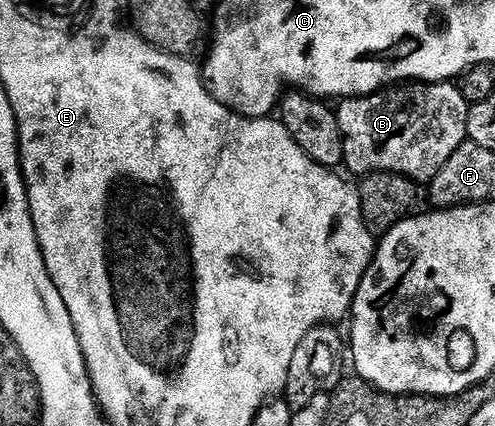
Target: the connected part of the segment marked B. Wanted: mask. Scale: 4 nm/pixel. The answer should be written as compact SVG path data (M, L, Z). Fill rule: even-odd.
M400 83L395 87L385 87L379 93L367 93L364 97L350 97L341 100L339 105L340 109L335 110L335 115L340 124L340 134L344 140L342 165L343 168L348 168L352 173L360 173L359 175L367 175L373 171L397 173L403 177L409 177L411 181L427 183L434 179L434 175L438 175L438 171L442 171L442 167L446 167L446 159L450 159L450 155L454 155L454 151L458 151L458 147L462 147L464 142L468 140L468 110L470 106L466 103L466 99L462 99L459 88L452 83Z

